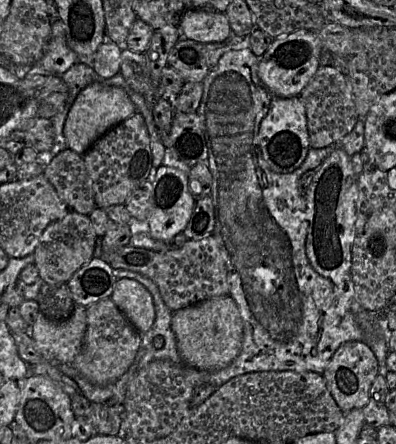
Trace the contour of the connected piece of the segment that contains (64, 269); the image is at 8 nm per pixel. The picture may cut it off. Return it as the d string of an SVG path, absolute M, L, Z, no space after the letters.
M70 210L63 218L50 223L33 253L39 278L49 284L67 283L74 273L94 257L96 238L89 214Z

